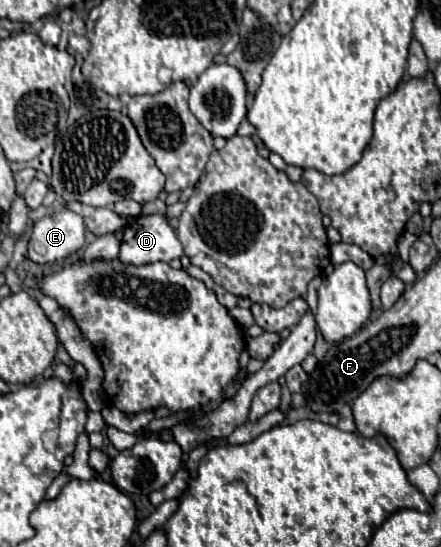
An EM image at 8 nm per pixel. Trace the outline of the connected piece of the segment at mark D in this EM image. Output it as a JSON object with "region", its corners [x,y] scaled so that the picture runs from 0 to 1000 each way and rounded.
{"region":[[[311,395],[283,413],[270,475],[283,483],[388,479],[415,468],[410,442],[379,395]]]}

